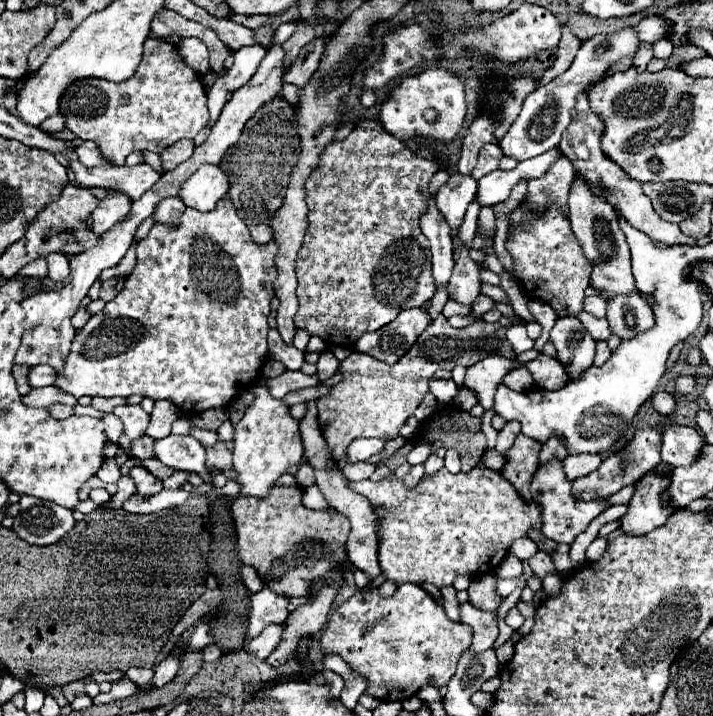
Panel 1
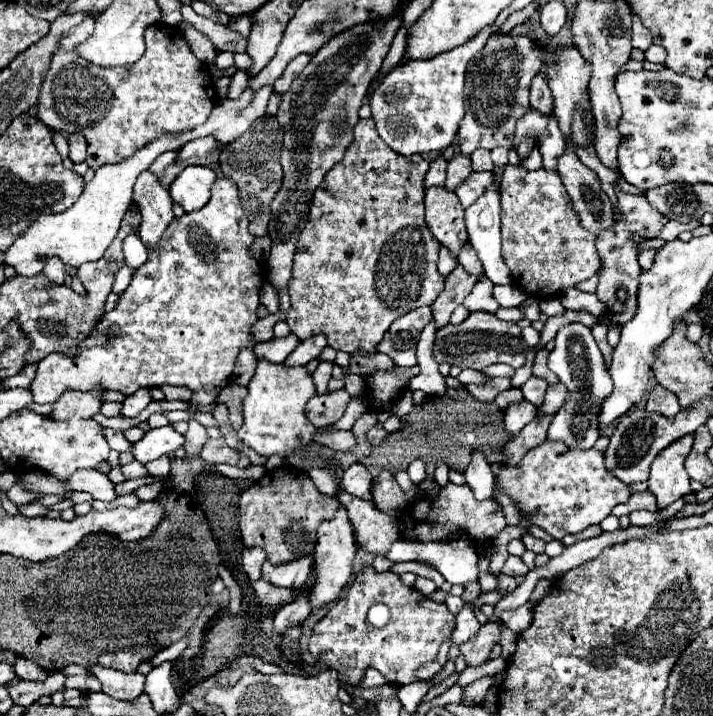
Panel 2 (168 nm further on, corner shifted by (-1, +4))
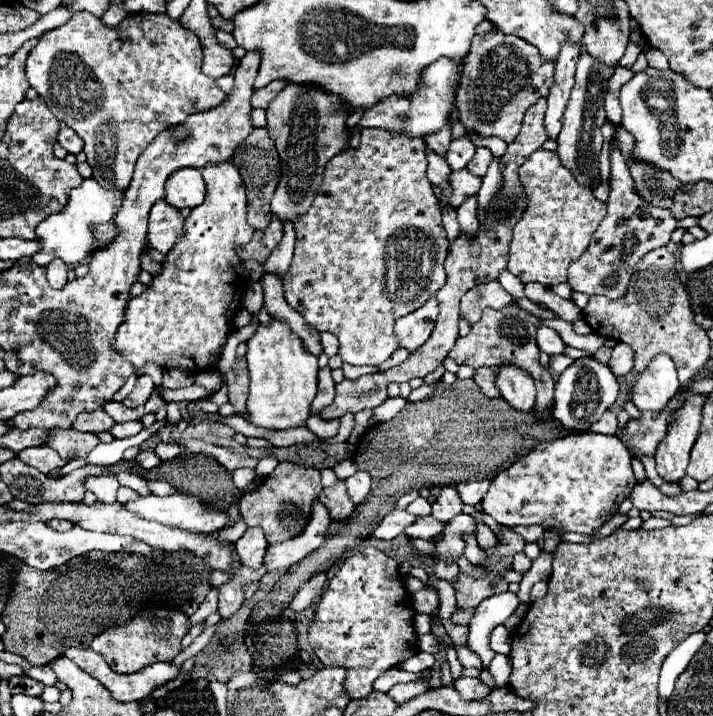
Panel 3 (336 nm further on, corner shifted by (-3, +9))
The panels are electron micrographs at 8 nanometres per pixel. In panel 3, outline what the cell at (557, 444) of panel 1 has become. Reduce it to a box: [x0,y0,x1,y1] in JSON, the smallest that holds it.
[553,357,619,431]

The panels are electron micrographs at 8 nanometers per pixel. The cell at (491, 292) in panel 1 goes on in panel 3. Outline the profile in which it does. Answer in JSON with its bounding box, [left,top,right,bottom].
[457,195,477,233]

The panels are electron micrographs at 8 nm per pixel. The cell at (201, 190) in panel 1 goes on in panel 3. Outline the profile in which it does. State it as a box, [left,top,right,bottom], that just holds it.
[165,169,205,209]

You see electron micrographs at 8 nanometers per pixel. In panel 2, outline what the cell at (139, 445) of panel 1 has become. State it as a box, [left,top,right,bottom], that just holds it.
[105,430,135,452]

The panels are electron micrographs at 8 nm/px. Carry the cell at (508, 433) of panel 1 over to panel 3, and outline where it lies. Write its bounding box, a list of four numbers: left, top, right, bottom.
[493,363,535,411]

